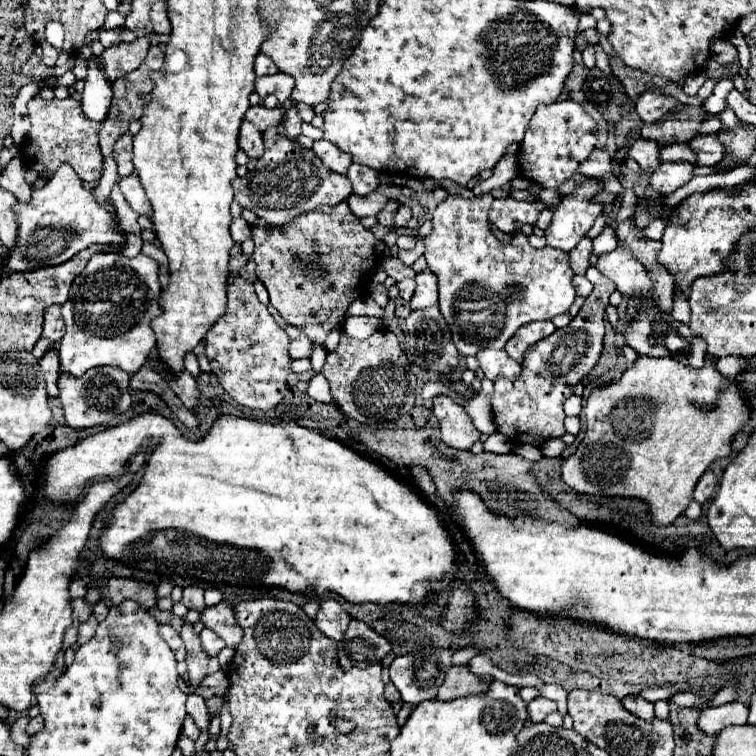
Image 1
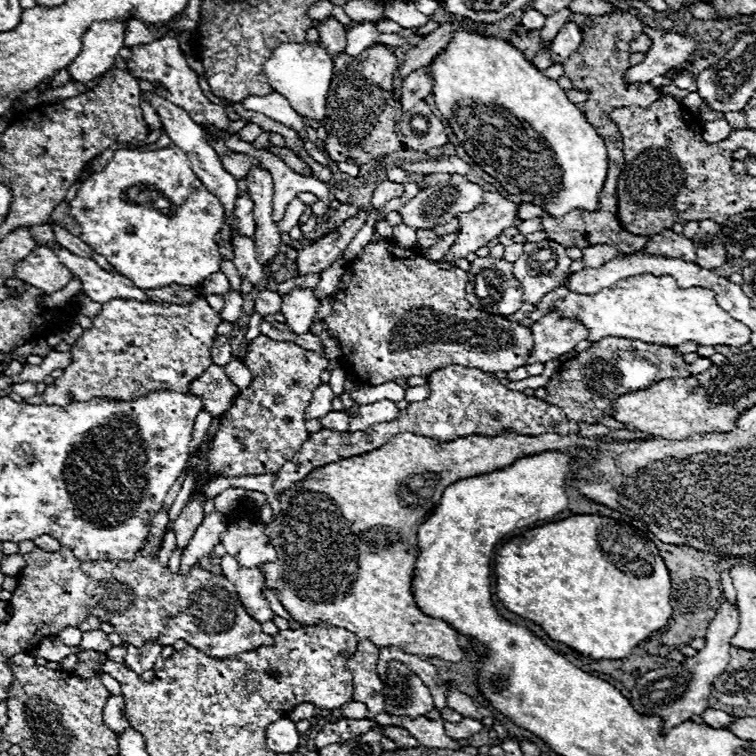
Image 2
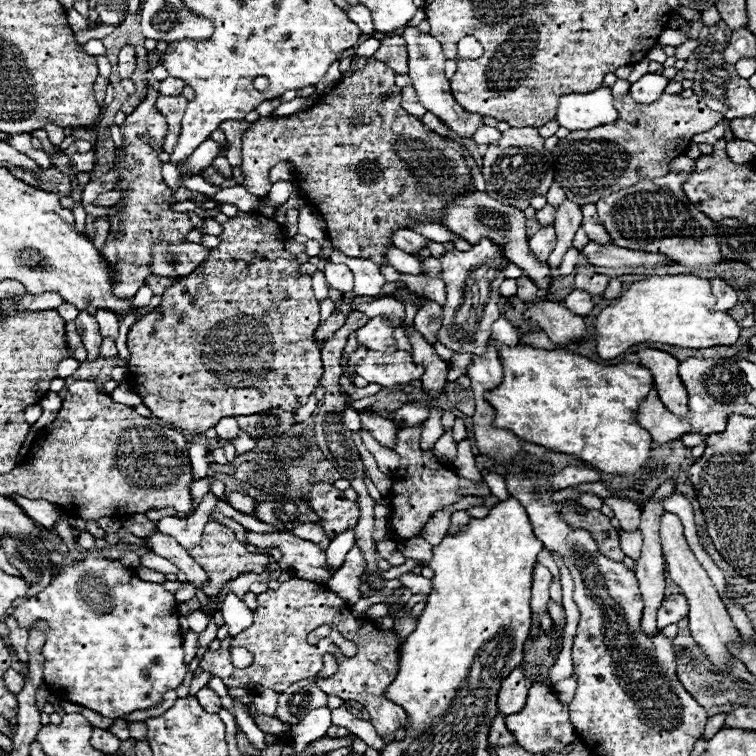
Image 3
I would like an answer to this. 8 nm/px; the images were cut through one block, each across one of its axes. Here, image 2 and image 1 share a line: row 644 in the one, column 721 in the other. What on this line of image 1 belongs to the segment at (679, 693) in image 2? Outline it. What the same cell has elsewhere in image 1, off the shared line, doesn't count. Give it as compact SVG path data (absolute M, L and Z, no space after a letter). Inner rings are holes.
M734 700L730 704L722 704L722 706L712 706L712 708L704 708L700 712L698 718L698 726L702 732L706 734L718 734L720 730L724 730L726 726L732 724L746 724L748 718L748 704Z

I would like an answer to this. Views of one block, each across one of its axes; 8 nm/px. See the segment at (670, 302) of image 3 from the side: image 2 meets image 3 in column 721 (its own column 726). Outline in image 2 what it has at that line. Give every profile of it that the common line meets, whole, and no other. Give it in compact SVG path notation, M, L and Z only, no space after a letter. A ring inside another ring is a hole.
M640 274L640 276L630 276L622 282L616 282L612 288L606 288L598 294L586 296L586 294L568 294L566 298L558 300L554 310L562 310L568 318L576 316L586 328L590 330L590 340L598 342L600 338L606 336L616 336L616 338L630 338L630 340L642 340L648 344L660 344L660 346L678 346L682 342L696 342L702 346L734 346L740 348L750 342L752 330L744 326L742 322L736 322L726 310L718 306L716 294L708 288L680 288L672 276L654 276L654 274Z

